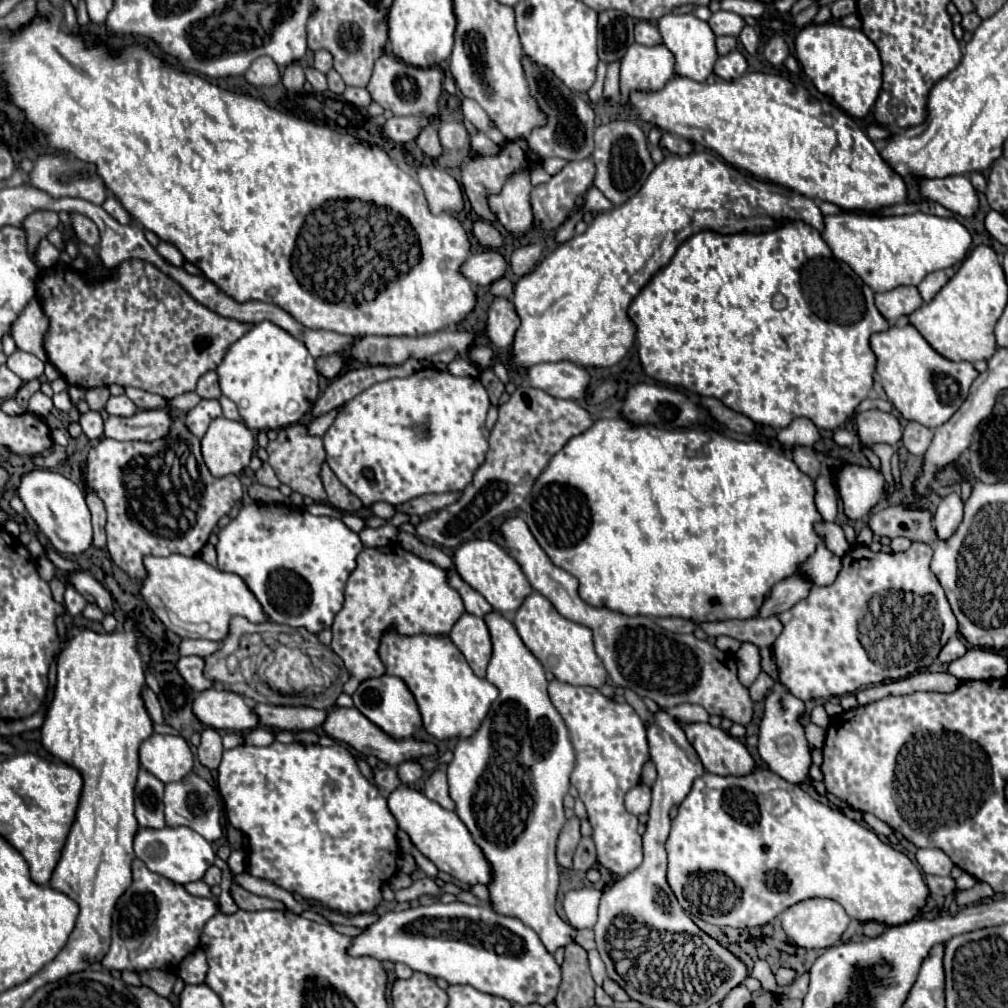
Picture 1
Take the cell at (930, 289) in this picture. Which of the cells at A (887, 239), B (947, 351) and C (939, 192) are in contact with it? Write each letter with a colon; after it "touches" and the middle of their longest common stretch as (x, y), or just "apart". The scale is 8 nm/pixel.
A: touches (931, 272)
B: touches (940, 289)
C: apart

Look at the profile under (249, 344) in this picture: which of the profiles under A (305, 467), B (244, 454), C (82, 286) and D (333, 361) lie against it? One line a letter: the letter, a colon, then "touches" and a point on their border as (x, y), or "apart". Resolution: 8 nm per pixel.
A: touches (290, 424)
B: touches (247, 426)
C: touches (232, 344)
D: touches (317, 368)

